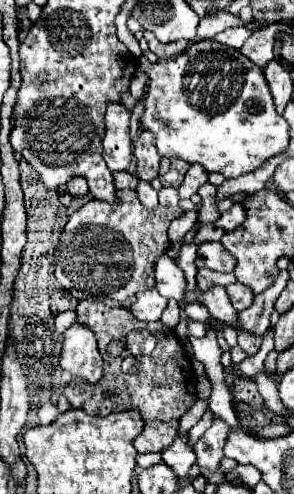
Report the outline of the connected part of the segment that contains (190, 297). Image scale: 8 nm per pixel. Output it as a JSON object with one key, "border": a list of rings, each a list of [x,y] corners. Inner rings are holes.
{"border":[[[214,285],[214,287],[206,289],[206,291],[202,291],[200,287],[196,287],[192,291],[186,291],[186,301],[188,303],[196,303],[196,301],[202,303],[210,311],[212,319],[220,319],[220,321],[224,321],[224,323],[228,323],[228,325],[234,327],[236,311],[234,311],[234,307],[230,303],[230,297],[228,297],[228,293],[226,293],[224,287]]]}

